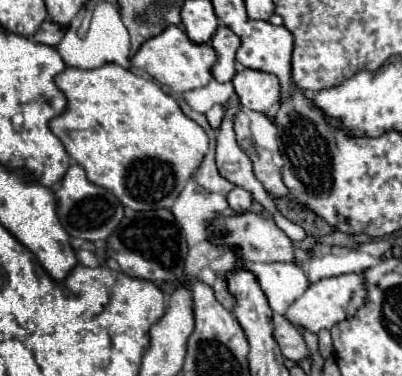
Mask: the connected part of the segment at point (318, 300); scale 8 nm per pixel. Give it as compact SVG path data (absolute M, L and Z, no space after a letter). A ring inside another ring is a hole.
M348 273L348 275L328 277L328 279L320 279L320 281L312 283L304 291L304 295L288 307L284 317L296 327L302 327L310 333L318 333L320 329L332 329L332 325L336 325L338 321L352 317L358 311L358 307L364 305L364 301L366 301L364 277L356 275L356 273Z

